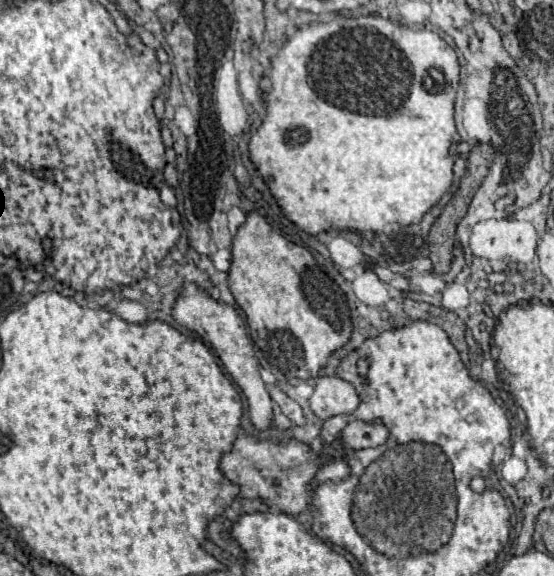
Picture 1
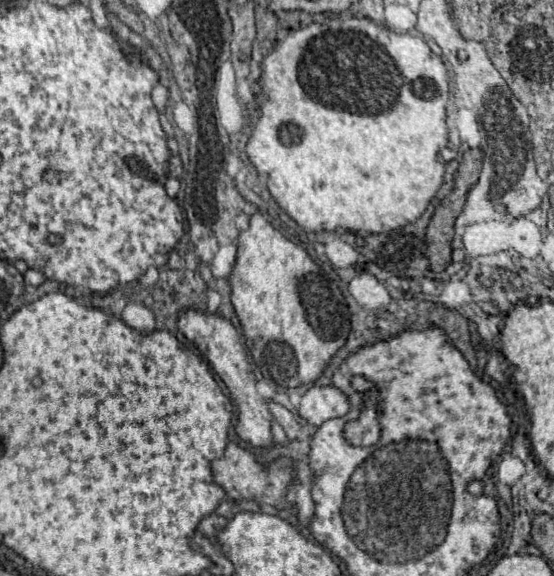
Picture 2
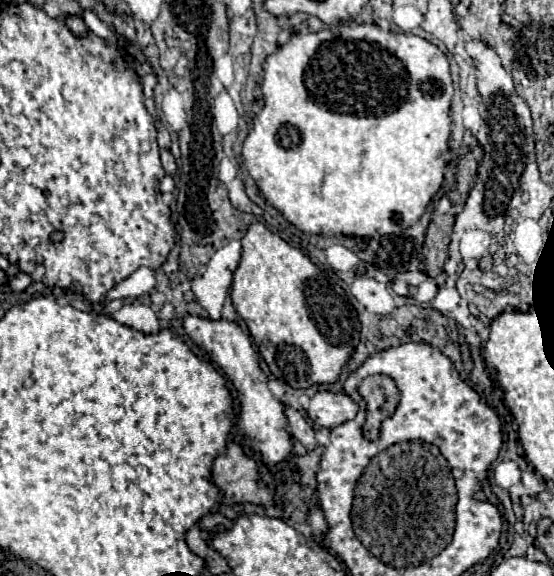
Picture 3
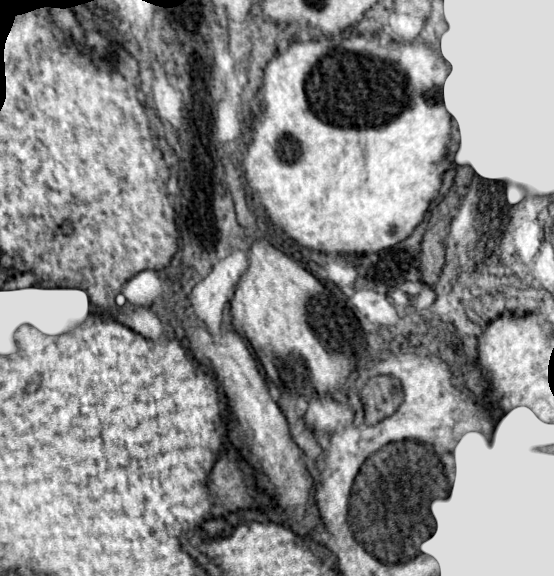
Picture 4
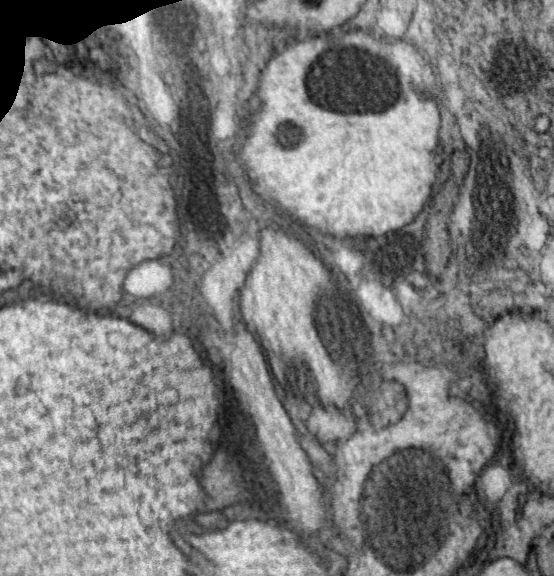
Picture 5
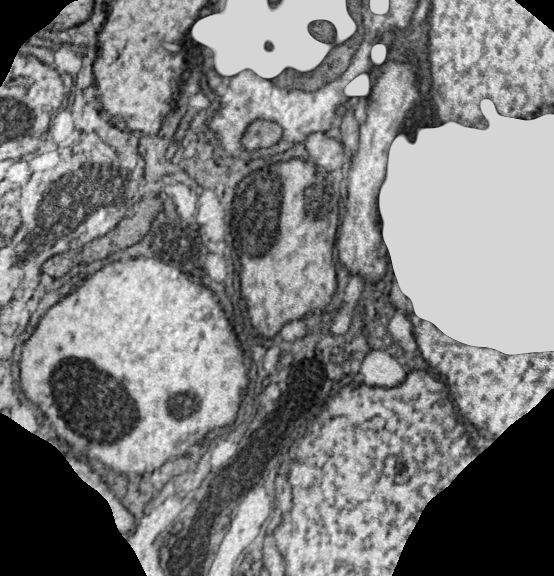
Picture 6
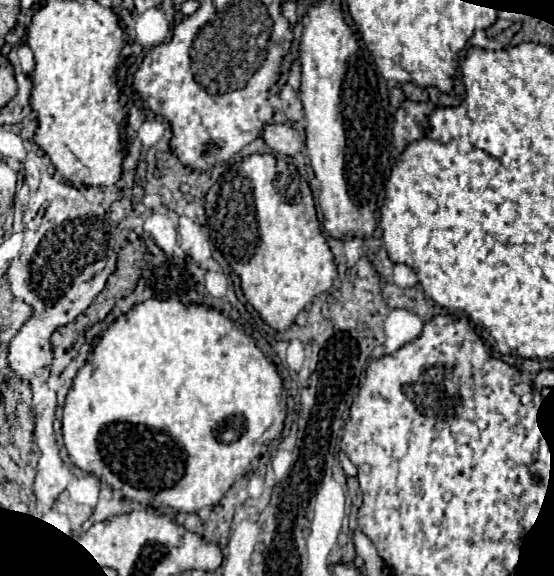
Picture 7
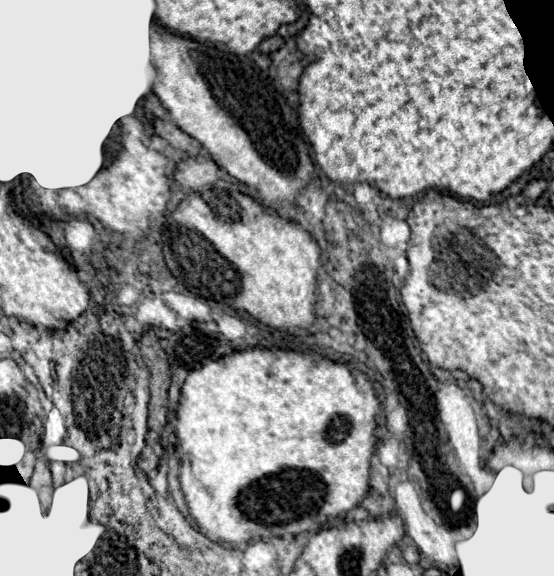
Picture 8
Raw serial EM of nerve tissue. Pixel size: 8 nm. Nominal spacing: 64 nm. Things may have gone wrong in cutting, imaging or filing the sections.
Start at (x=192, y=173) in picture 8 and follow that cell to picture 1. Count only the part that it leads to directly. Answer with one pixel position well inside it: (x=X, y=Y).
(x=333, y=397)

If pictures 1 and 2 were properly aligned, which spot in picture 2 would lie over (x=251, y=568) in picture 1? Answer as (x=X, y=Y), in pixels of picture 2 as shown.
(x=246, y=567)

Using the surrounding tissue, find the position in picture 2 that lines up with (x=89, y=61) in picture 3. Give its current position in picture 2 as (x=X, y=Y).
(x=92, y=60)

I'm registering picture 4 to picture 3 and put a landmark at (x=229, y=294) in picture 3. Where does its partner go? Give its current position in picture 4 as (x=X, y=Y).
(x=229, y=300)

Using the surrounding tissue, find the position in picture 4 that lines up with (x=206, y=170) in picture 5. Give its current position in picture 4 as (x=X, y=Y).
(x=204, y=177)

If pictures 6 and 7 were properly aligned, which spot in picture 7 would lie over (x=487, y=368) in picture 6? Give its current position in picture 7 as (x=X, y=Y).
(x=502, y=296)

